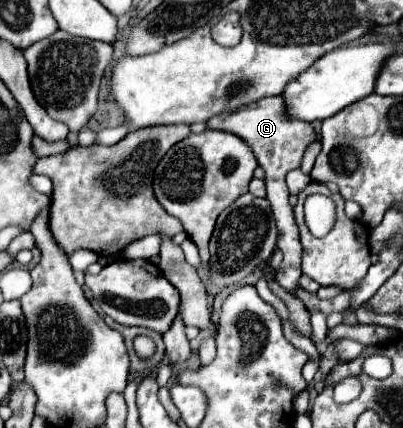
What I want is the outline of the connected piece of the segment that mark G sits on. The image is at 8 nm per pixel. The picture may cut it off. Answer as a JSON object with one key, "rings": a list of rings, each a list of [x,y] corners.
{"rings":[[[265,97],[259,99],[255,103],[243,105],[235,111],[229,113],[221,113],[215,115],[207,121],[209,129],[217,129],[217,131],[227,131],[237,135],[239,139],[243,139],[251,151],[255,153],[257,163],[263,167],[265,171],[265,187],[267,187],[267,199],[271,203],[275,221],[277,221],[277,229],[279,229],[279,241],[277,247],[283,251],[283,263],[279,265],[277,273],[275,273],[275,281],[291,295],[295,295],[297,287],[299,287],[299,277],[301,273],[301,241],[299,241],[299,229],[293,217],[293,207],[289,203],[289,189],[285,185],[285,175],[293,169],[297,169],[301,165],[301,157],[305,147],[315,141],[315,131],[311,127],[311,123],[305,121],[295,121],[289,119],[289,115],[285,113],[283,107],[283,99],[281,97]]]}

